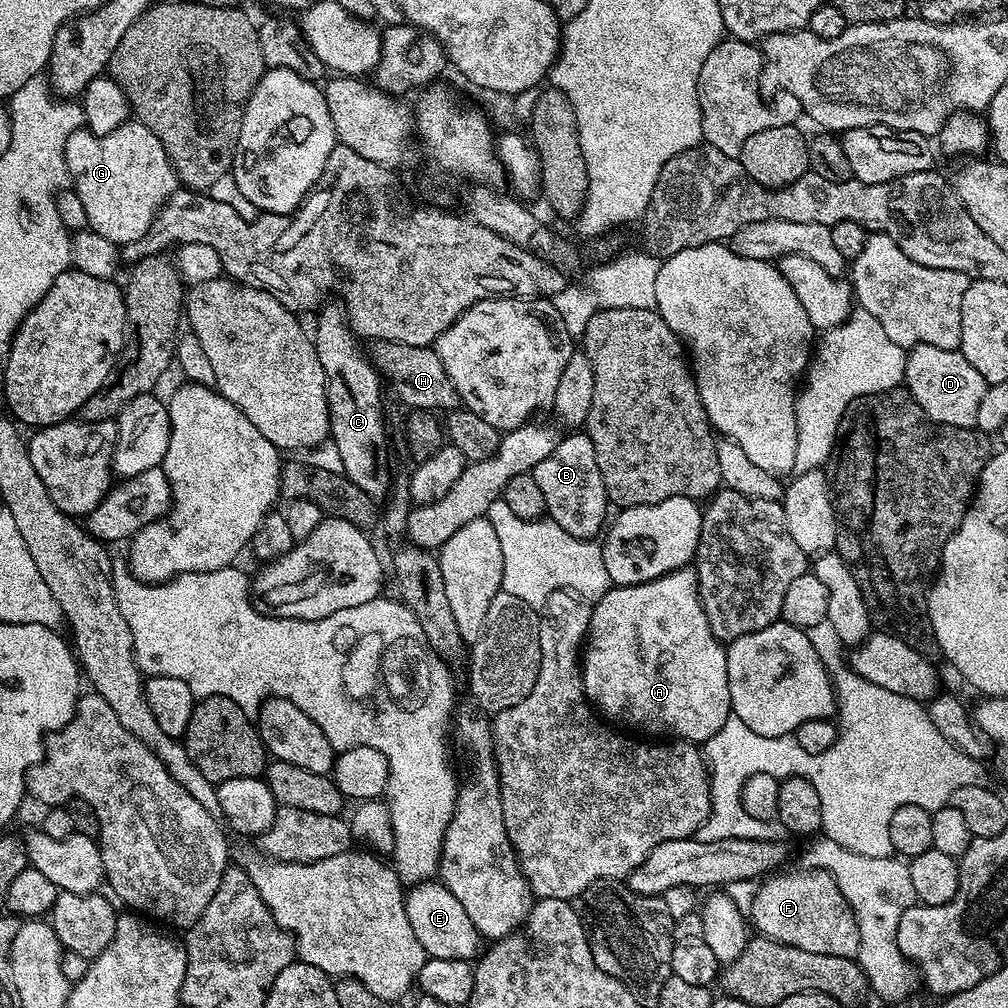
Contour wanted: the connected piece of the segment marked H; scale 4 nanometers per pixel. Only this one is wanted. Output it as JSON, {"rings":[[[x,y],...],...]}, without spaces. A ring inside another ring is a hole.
{"rings":[[[375,341],[370,348],[370,359],[376,371],[385,381],[388,380],[396,387],[396,396],[412,410],[436,412],[455,410],[461,407],[460,395],[450,382],[450,374],[446,374],[446,366],[442,366],[442,358],[438,358],[435,347],[419,348],[406,346],[398,342]],[[372,348],[372,352],[371,352]]]}

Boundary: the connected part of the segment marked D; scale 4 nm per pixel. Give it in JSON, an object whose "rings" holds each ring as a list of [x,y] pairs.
{"rings":[[[920,344],[907,353],[903,387],[922,406],[928,419],[946,428],[975,428],[978,406],[989,390],[989,384],[966,362],[958,350],[938,350],[938,346]]]}

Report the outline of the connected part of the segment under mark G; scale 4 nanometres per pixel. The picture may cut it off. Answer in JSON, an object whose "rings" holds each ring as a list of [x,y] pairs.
{"rings":[[[139,122],[123,124],[118,126],[118,130],[101,136],[89,132],[87,127],[83,126],[69,136],[65,158],[71,187],[78,194],[78,198],[82,198],[82,206],[86,209],[88,228],[102,234],[102,238],[110,238],[110,242],[117,246],[142,238],[156,221],[160,207],[178,191],[176,171],[162,142],[158,142],[152,131]]]}

